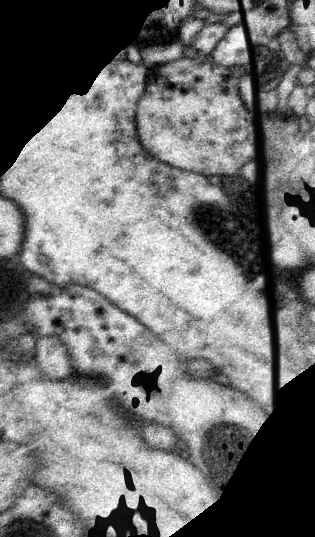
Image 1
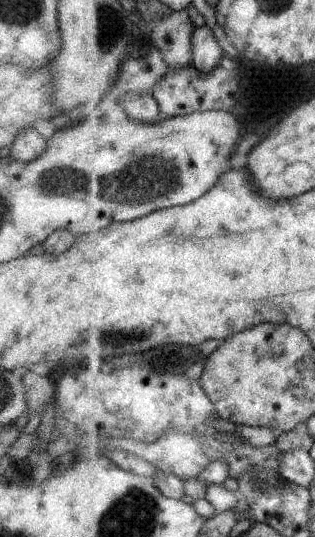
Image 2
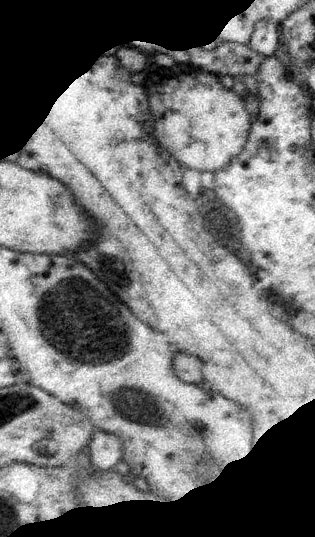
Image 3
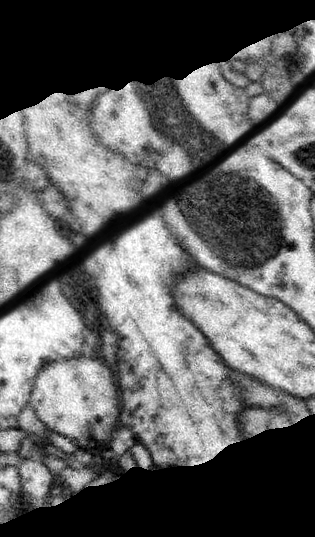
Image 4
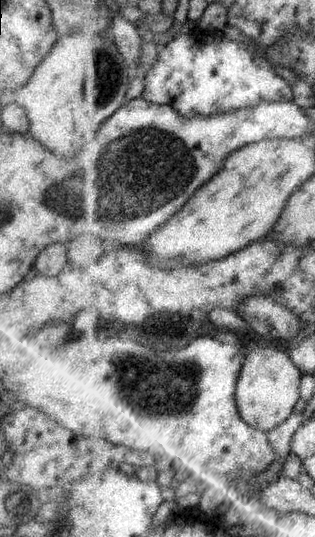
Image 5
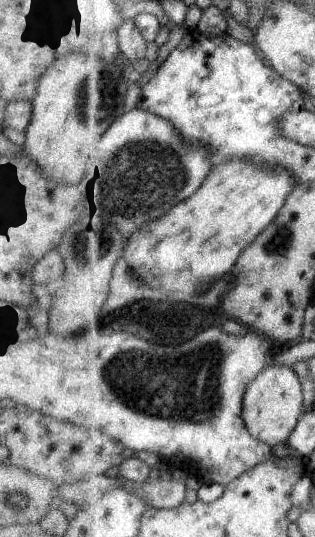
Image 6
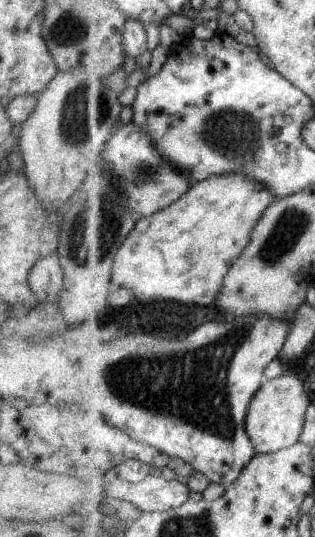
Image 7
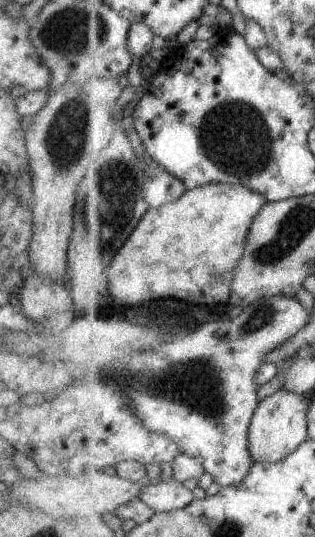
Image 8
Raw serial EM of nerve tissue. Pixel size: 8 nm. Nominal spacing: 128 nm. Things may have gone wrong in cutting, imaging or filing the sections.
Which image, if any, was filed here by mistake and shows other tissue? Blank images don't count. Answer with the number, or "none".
none

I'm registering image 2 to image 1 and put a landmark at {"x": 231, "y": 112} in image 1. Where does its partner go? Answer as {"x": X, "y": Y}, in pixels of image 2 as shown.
{"x": 245, "y": 410}

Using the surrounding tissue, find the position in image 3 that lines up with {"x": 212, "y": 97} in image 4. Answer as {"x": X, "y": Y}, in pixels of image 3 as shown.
{"x": 150, "y": 457}

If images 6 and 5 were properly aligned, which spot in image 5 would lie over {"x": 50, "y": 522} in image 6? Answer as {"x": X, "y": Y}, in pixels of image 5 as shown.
{"x": 53, "y": 525}

